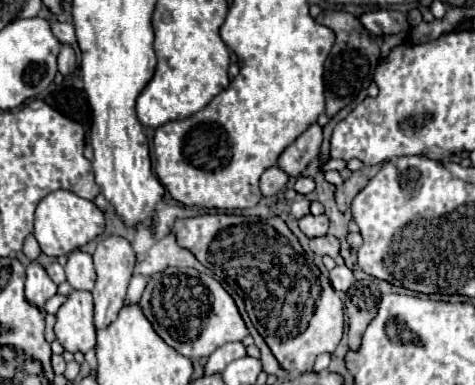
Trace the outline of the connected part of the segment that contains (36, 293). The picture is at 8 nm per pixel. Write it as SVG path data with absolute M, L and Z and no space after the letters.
M31 261L27 267L27 279L25 279L25 297L35 307L43 309L43 303L51 299L57 293L57 285L49 279L47 271L41 263Z

